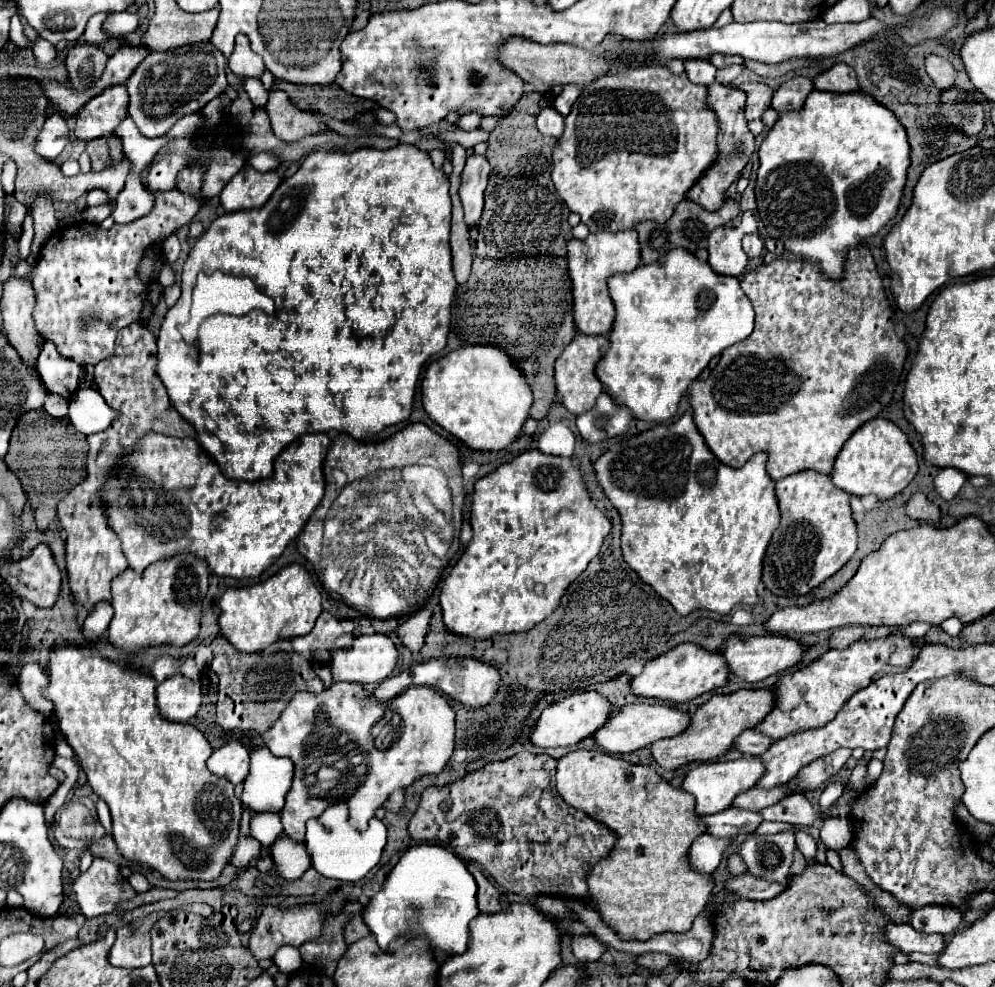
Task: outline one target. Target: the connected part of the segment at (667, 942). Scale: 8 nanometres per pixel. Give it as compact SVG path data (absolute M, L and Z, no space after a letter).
M713 897L709 901L709 905L705 907L705 911L693 921L691 931L687 933L663 933L659 937L653 937L649 941L625 941L623 951L627 953L635 953L641 955L645 951L655 951L655 953L667 953L671 957L683 959L683 961L703 961L711 949L711 941L713 941L713 923L711 923L711 905L713 905Z

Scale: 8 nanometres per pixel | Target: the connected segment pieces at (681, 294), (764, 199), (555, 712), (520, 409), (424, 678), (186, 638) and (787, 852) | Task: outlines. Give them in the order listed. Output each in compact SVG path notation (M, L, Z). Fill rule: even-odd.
M673 249L671 253L663 255L659 261L651 263L651 265L639 265L635 271L631 273L615 273L609 277L609 291L611 291L611 299L615 303L615 321L613 321L613 329L611 329L611 335L609 335L609 349L607 353L601 357L601 361L597 363L595 367L595 375L597 379L603 383L605 391L611 393L611 399L617 403L617 405L623 405L627 407L635 419L641 419L641 421L655 421L655 423L663 423L671 417L675 417L677 413L677 407L679 407L679 401L681 397L685 395L687 387L691 381L695 381L699 377L699 373L709 365L709 361L713 357L717 357L721 351L725 351L727 347L743 341L747 335L753 333L753 307L751 307L751 301L747 299L747 295L741 291L739 287L739 279L735 277L725 277L725 275L717 275L705 261L699 261L693 253L689 253L687 249Z
M813 89L809 93L809 97L805 99L805 105L795 111L795 113L783 113L777 123L771 127L771 131L767 133L767 137L763 139L761 147L759 147L759 159L761 159L761 167L757 171L757 209L759 209L759 219L765 223L767 235L773 239L779 239L785 249L789 249L795 255L807 257L811 261L817 261L823 269L825 275L829 275L831 279L839 279L843 273L843 257L847 253L847 249L859 245L863 239L875 235L879 229L883 229L891 217L895 217L897 207L901 203L901 193L903 193L903 185L907 179L907 165L909 165L909 145L907 145L907 137L903 133L903 129L899 127L899 121L895 119L895 115L889 109L883 109L877 101L871 101L871 97L867 97L867 93L827 93L827 91L817 91Z
M583 691L583 693L575 693L559 703L549 705L541 719L537 721L533 733L531 733L531 741L537 747L567 747L567 745L577 745L579 741L591 737L591 733L599 731L607 719L611 715L611 703L597 691Z
M465 345L433 361L421 381L421 399L431 421L473 451L499 451L511 445L533 401L519 369L491 345Z
M429 659L425 663L409 667L399 675L389 677L373 691L373 695L379 701L389 701L399 695L399 687L415 687L415 685L457 685L457 701L475 709L487 705L487 701L491 701L491 697L495 695L495 689L499 687L499 671L497 667L475 659Z
M173 557L171 561L159 561L155 567L147 567L143 573L135 573L133 569L127 569L123 575L119 575L113 581L113 609L115 615L109 623L109 641L113 647L127 651L127 655L135 655L133 651L139 651L149 645L173 645L183 647L191 643L199 635L201 627L201 613L203 613L203 599L209 587L209 569L203 565L203 561L193 557Z
M791 831L775 835L753 835L741 843L739 855L747 863L747 871L767 881L785 881L793 861L795 835Z

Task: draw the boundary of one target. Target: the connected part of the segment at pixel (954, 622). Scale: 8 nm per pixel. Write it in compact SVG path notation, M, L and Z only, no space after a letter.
M952 617L940 624L940 627L950 636L957 636L963 630L965 624L961 623L959 619Z

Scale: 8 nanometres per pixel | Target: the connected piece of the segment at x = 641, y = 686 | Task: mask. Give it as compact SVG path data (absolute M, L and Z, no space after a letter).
M681 643L675 649L655 657L643 667L643 673L637 675L631 681L631 687L641 697L653 697L653 699L669 699L675 703L691 701L703 693L709 693L713 689L725 687L729 681L729 667L721 653L705 651L703 647L695 643Z

